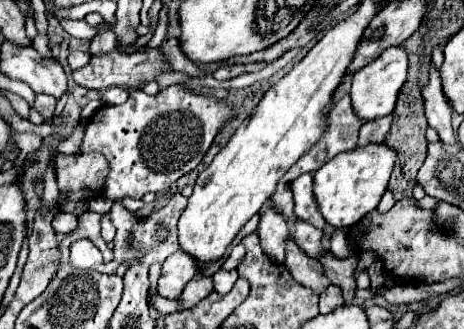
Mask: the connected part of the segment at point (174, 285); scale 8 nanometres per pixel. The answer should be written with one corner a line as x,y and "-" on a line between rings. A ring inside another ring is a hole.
184,251
172,253
164,263
162,263
162,275
158,279
158,295
166,299
176,299
184,285
198,275
198,269

